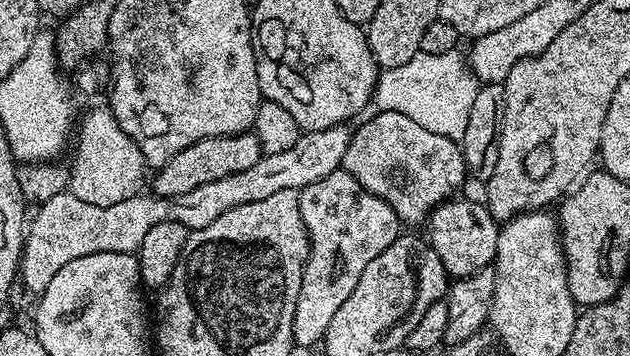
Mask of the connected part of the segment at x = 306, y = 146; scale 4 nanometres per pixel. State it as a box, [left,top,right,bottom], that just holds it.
[19,126,350,294]

